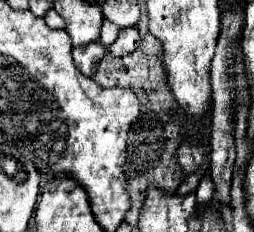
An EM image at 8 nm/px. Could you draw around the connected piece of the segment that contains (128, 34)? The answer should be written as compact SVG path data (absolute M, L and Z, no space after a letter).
M127 27L127 29L119 31L117 39L107 47L107 51L111 55L121 57L121 55L127 55L127 53L135 51L137 45L139 45L139 33L137 33L137 29L135 27Z

